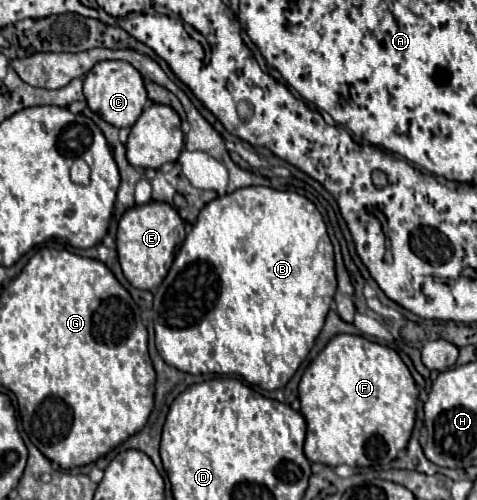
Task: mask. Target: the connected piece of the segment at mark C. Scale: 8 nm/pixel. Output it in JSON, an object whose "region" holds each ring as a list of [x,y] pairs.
{"region":[[[99,61],[83,81],[83,95],[89,109],[115,127],[131,127],[149,101],[141,73],[127,61]]]}

